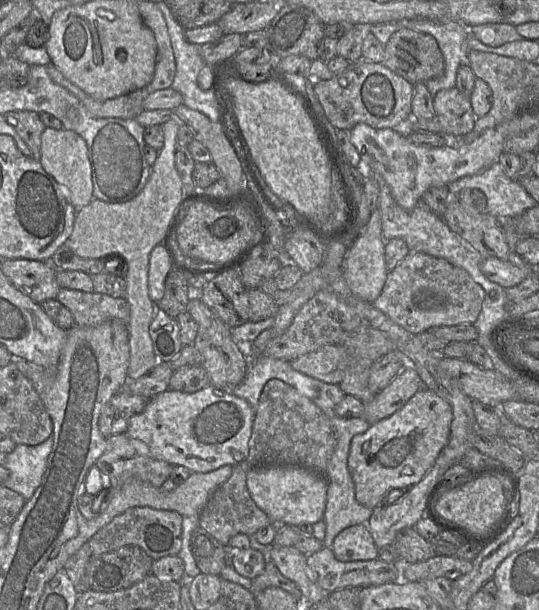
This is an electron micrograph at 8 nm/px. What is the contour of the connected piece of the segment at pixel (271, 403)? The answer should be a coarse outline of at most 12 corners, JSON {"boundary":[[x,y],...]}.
{"boundary":[[279,379],[263,387],[247,470],[301,466],[325,475],[329,418]]}

